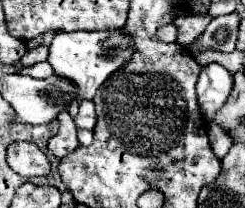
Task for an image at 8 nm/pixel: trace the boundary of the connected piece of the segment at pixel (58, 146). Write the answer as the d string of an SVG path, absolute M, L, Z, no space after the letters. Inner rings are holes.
M60 110L58 122L60 122L60 130L54 138L50 138L48 150L56 158L64 158L64 156L68 156L70 152L74 152L78 148L78 138L76 138L76 126L74 126L72 116L68 114L68 110Z

